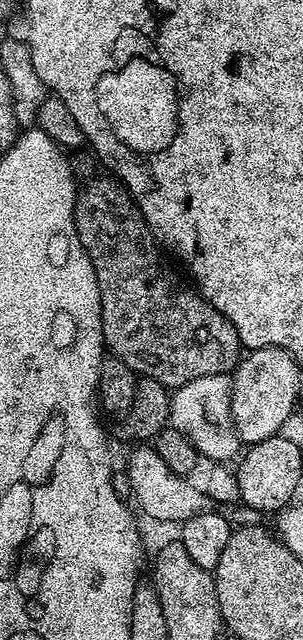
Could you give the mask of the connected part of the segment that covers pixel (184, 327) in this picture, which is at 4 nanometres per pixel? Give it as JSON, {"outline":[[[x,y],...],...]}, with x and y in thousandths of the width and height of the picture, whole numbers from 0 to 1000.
{"outline":[[[297,280],[257,298],[248,342],[254,364],[314,416],[314,434],[327,441],[333,514],[350,545],[455,589],[518,594],[561,609],[601,606],[644,591],[766,583],[802,556],[802,539],[769,505],[700,481],[647,448],[611,445],[558,420],[548,395],[485,339],[442,316],[429,295],[383,288],[399,286],[383,280],[320,280]]]}

